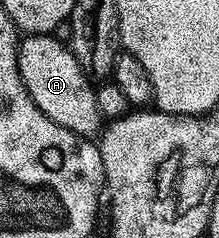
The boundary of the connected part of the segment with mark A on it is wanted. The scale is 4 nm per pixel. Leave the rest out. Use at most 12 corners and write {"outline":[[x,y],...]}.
{"outline":[[54,34],[21,37],[20,78],[77,136],[104,121],[95,85]]}

